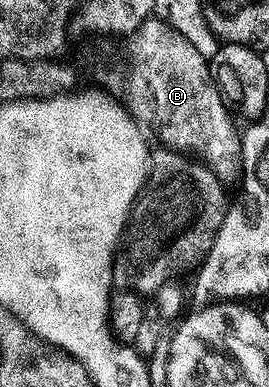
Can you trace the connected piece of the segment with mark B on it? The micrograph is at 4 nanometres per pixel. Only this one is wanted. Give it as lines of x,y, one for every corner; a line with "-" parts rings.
149,17
138,25
126,39
128,56
128,103
137,120
142,121
145,128
152,127
152,131
161,139
163,146
169,151
179,153
184,157
191,157
199,161
211,171
214,178
223,185
229,185
241,178
242,160
240,158
241,132
236,131
232,124
233,112
222,101
212,79
212,69
209,60
204,59
202,53
194,49
186,37
176,32
170,24
157,17

